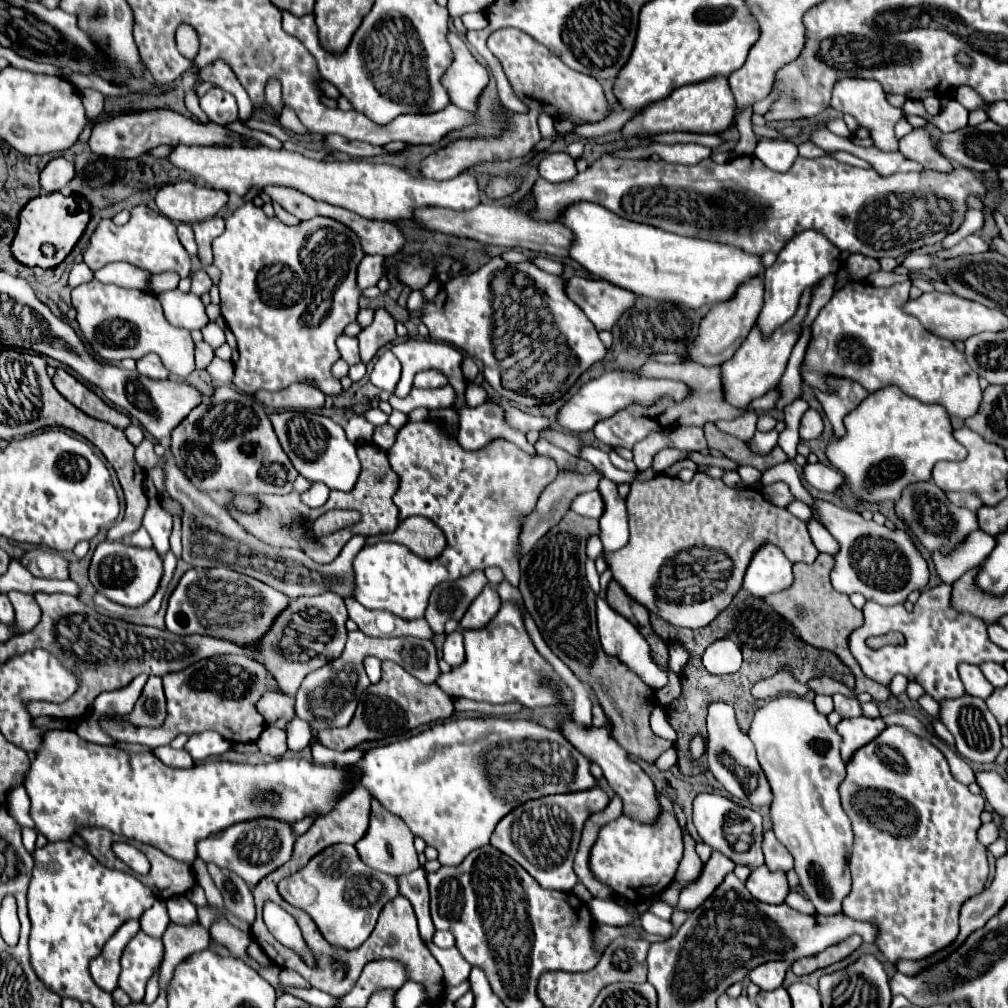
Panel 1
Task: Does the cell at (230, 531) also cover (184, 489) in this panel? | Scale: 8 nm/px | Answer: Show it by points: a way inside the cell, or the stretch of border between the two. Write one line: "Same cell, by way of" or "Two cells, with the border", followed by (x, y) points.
Same cell, by way of (225, 523)

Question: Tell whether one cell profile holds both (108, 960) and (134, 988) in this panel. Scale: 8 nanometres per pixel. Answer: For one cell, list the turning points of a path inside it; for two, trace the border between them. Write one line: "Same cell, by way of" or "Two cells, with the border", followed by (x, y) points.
Two cells, with the border (119, 986), (120, 958), (123, 949), (141, 929)

